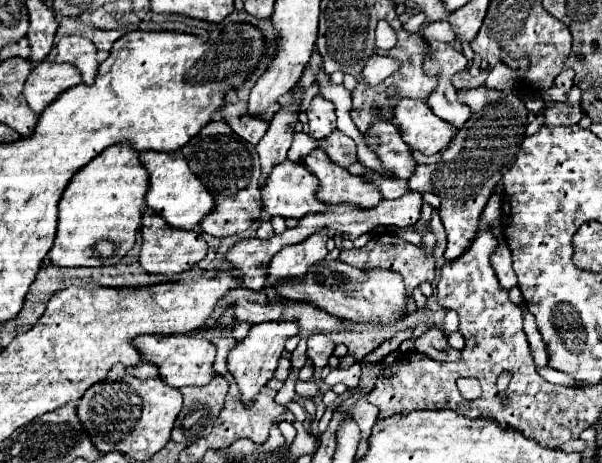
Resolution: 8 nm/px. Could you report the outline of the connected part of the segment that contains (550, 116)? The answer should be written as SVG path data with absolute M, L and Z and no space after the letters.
M574 87L564 103L552 103L548 107L542 109L544 115L544 125L546 127L556 127L556 125L576 125L582 115L584 109L580 105L580 89Z

